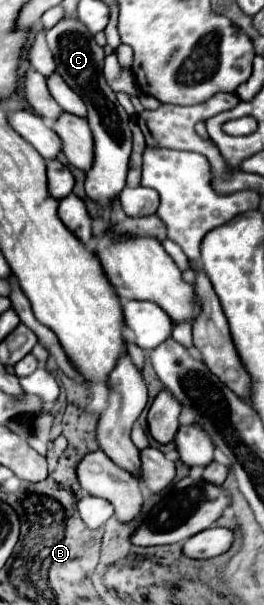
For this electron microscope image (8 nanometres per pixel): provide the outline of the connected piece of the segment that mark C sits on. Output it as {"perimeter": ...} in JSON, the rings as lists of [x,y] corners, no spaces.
{"perimeter":[[[64,16],[54,28],[46,32],[48,46],[54,54],[56,70],[64,78],[64,82],[86,102],[88,108],[88,124],[94,134],[94,162],[90,170],[86,172],[86,194],[94,202],[106,202],[114,200],[122,188],[126,186],[126,172],[128,172],[128,158],[132,150],[132,132],[130,132],[130,116],[126,110],[118,104],[116,92],[108,86],[104,74],[102,74],[102,62],[104,62],[104,50],[96,44],[94,36],[86,26],[82,26],[80,20]]]}

